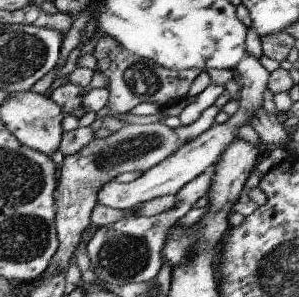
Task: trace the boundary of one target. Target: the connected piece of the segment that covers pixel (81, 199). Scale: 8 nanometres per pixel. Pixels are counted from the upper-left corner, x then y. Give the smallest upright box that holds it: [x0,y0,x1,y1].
[40,122,181,279]

